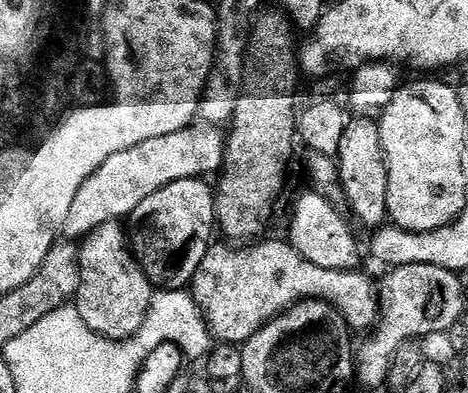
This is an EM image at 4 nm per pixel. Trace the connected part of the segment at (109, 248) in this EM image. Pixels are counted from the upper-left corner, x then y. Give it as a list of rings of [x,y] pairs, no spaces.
[[[120,220],[106,222],[84,238],[78,248],[80,287],[73,298],[74,307],[92,331],[116,340],[133,336],[143,325],[155,292],[151,279],[130,251],[123,226]]]

